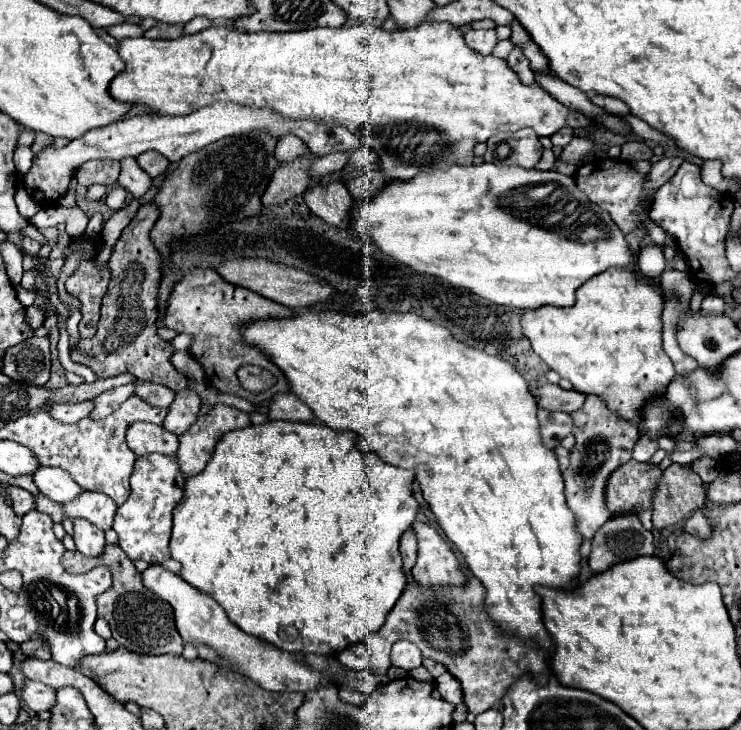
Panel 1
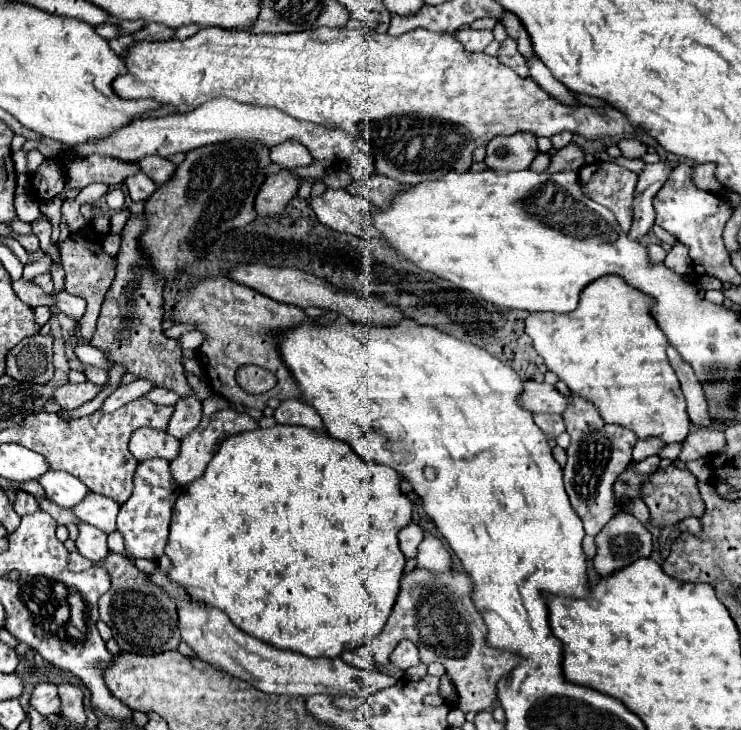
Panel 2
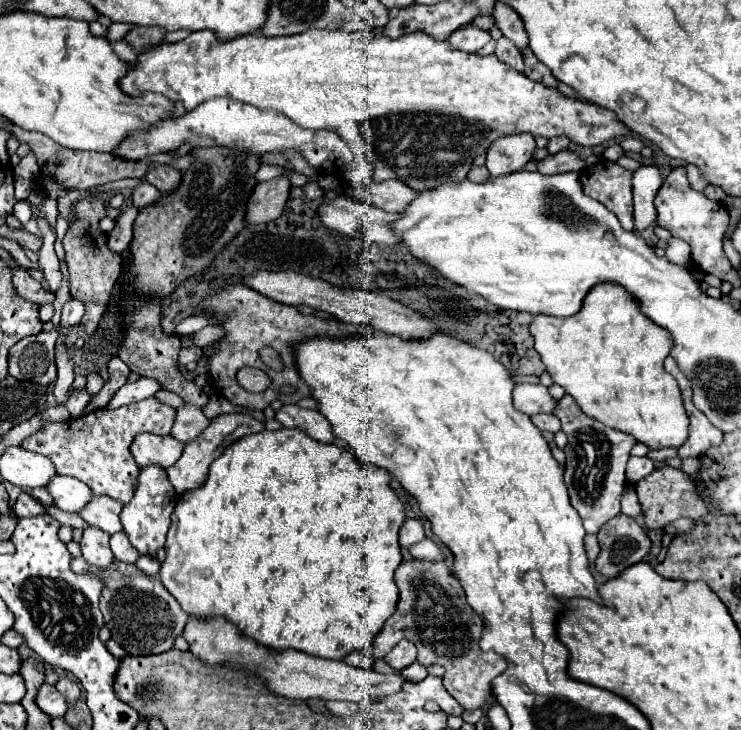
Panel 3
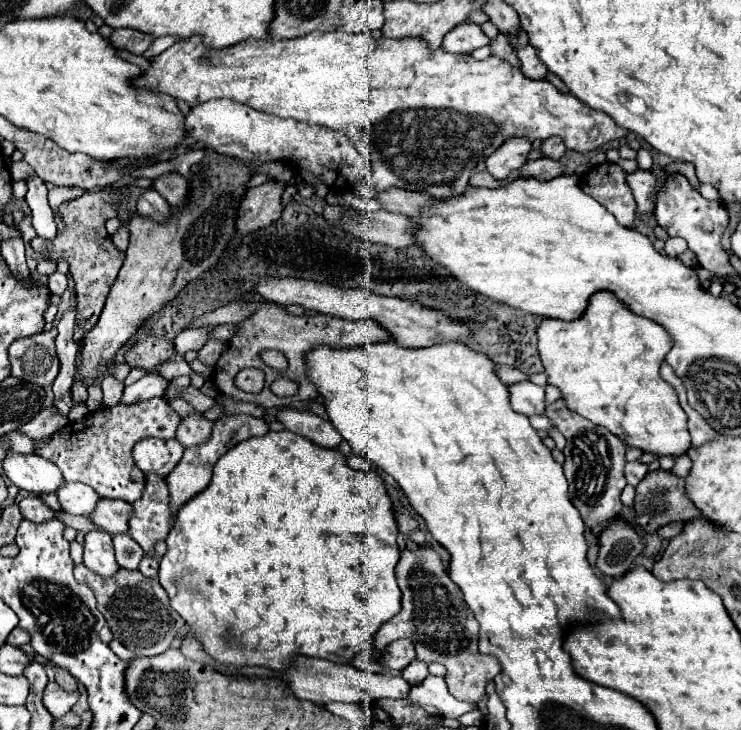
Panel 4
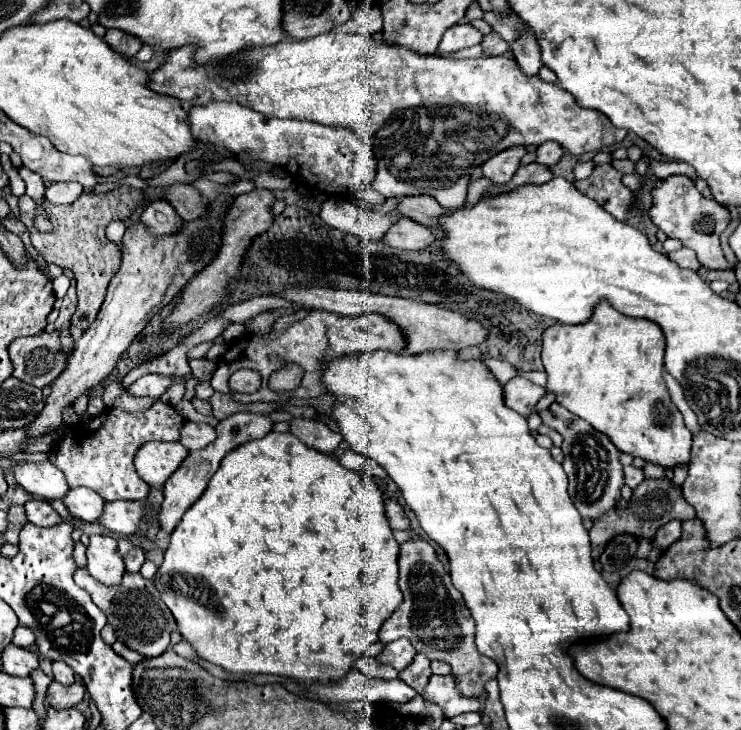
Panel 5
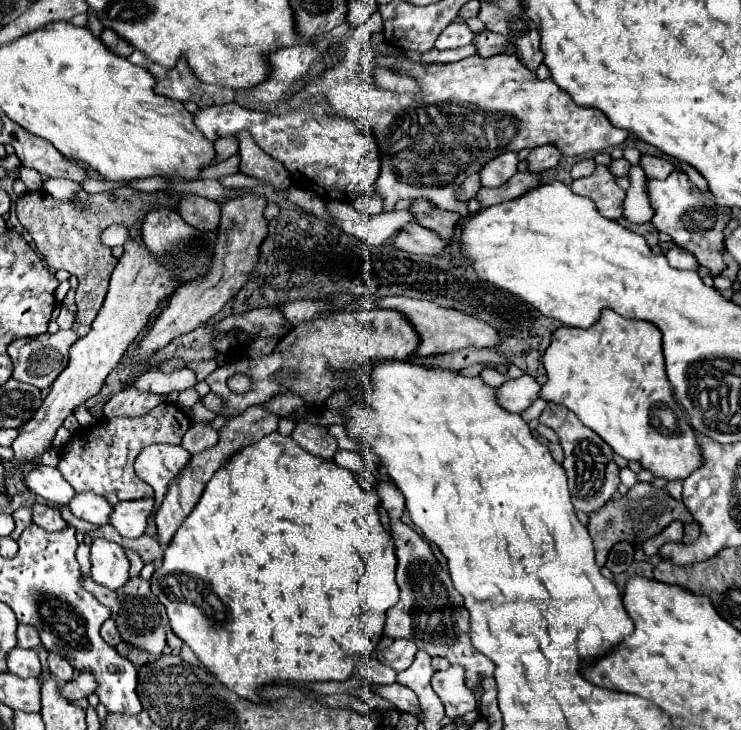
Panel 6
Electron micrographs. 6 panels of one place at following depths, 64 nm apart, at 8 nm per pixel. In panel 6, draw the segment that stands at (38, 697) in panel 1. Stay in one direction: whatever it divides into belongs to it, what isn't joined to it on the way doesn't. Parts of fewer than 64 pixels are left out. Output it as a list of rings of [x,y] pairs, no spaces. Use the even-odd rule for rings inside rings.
[[[80,672],[74,680],[66,682],[60,690],[62,690],[62,696],[70,702],[78,702],[82,698],[88,698],[90,694],[94,694],[98,688],[98,682],[94,678],[92,672]]]

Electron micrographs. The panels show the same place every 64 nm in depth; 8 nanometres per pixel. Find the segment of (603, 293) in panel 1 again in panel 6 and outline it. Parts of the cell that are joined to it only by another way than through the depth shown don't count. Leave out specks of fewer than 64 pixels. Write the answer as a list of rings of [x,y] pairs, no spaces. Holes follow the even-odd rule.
[[[608,310],[592,328],[560,328],[544,354],[548,380],[540,388],[542,400],[572,410],[584,426],[594,430],[614,454],[640,462],[656,478],[686,480],[704,464],[694,428],[672,398],[664,372],[660,330],[644,320],[628,320]]]

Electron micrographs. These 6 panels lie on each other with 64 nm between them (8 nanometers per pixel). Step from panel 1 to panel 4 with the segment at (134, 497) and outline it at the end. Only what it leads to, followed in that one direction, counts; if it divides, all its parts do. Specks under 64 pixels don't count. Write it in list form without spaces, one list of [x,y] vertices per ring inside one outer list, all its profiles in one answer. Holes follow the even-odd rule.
[[[146,476],[144,496],[132,504],[134,514],[130,520],[130,536],[150,552],[158,540],[164,540],[170,530],[168,516],[168,486],[156,476]]]

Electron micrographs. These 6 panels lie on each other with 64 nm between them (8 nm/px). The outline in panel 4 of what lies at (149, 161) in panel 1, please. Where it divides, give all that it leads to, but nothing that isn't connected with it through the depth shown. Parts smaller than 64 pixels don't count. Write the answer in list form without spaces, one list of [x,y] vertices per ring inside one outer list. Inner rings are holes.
[[[168,172],[154,182],[154,190],[166,198],[166,202],[174,208],[184,208],[186,206],[186,194],[190,190],[190,184],[184,176],[178,172]]]

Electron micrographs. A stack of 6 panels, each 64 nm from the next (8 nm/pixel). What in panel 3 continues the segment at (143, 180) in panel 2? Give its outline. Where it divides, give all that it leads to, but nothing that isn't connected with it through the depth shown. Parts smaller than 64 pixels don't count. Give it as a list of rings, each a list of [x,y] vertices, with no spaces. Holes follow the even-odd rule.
[[[142,182],[142,184],[136,186],[134,192],[132,192],[132,200],[134,200],[134,206],[136,206],[138,210],[148,208],[148,206],[154,206],[154,204],[160,200],[160,196],[162,196],[162,194],[160,194],[156,188],[152,188],[148,182]]]

